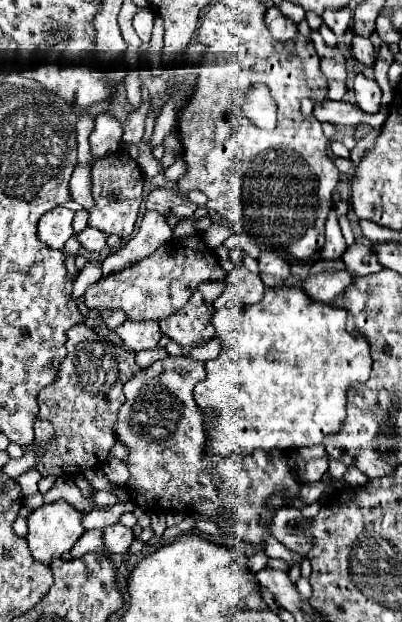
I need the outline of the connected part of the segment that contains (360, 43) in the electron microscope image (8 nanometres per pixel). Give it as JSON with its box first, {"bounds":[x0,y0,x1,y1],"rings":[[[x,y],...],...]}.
{"bounds":[352,35,376,65],"rings":[[[354,35],[354,37],[352,37],[352,53],[354,53],[354,57],[356,57],[360,63],[364,63],[364,65],[374,65],[374,59],[376,59],[376,57],[374,57],[374,45],[372,45],[370,39]]]}

